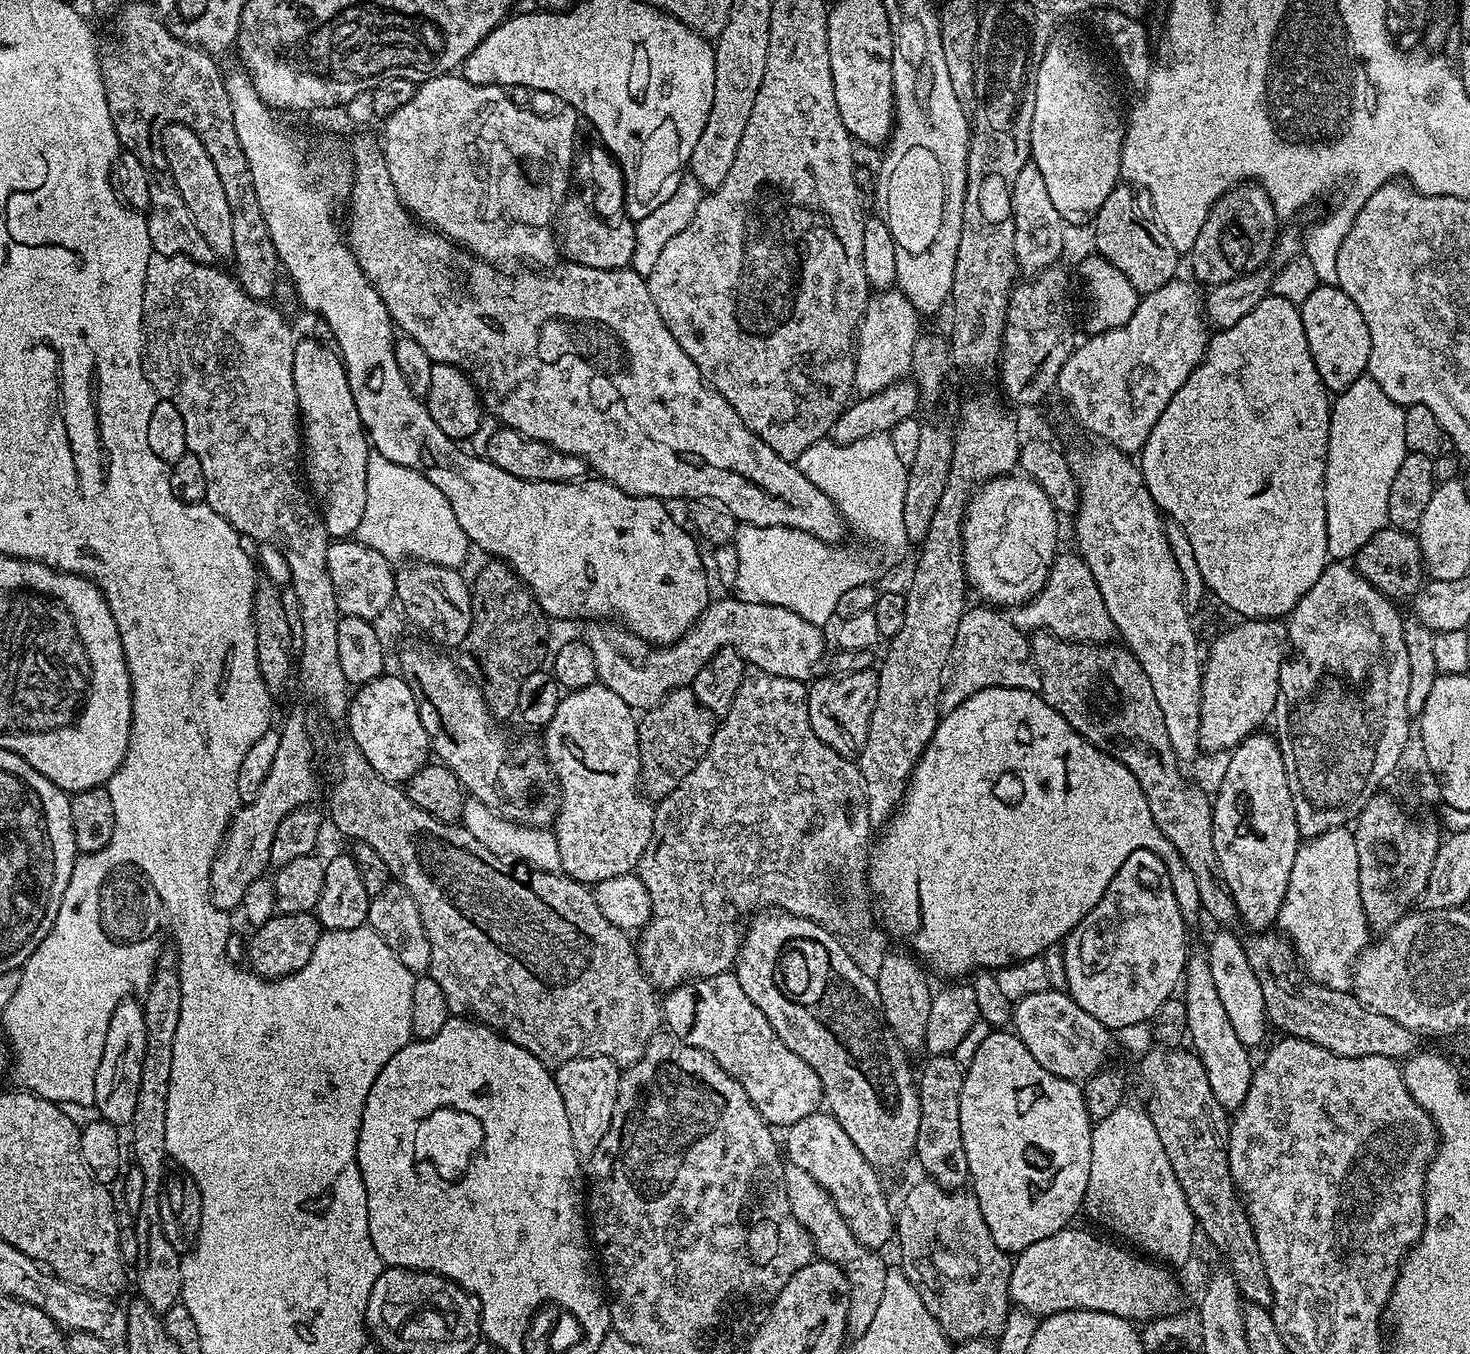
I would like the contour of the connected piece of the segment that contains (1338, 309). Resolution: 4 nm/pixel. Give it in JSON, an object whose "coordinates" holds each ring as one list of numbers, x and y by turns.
{"coordinates":[[1320,284,1298,307,1302,326,1306,330,1306,342,1310,346,1310,358,1314,358,1314,366,1318,370,1325,388,1332,394,1344,392,1346,386,1350,386,1350,382,1354,382,1368,371,1370,330,1366,330,1366,321,1362,319,1358,306,1354,306,1352,299,1339,286]]}

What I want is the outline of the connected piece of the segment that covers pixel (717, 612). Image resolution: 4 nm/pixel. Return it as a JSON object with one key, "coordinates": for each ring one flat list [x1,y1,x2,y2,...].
{"coordinates":[[713,599,704,609,703,614,692,623,686,635,678,638,673,644,663,646,650,646,647,640,641,636,635,636,628,627,616,622,589,623,586,641,590,650,593,651,596,680,610,690,614,690,614,694,618,694,618,698,622,698,622,702,629,704,633,710,647,710,661,704,675,688,689,687,698,674,698,670,702,670,702,666,710,662,712,655,723,648,733,648,744,659,745,665,766,670,766,674,805,682,811,681,817,675,816,667,824,656,825,629,821,625,806,622,806,618,802,618,797,612,792,612,788,608,781,607,780,604,731,599]]}

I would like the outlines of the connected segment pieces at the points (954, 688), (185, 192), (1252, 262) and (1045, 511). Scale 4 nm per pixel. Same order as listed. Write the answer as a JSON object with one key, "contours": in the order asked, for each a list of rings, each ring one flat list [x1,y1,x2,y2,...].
{"contours":[[[980,606,984,608,969,607,962,614,962,618,958,622,958,634,954,634,954,646,952,653,948,656,948,666,944,673,943,681,940,685,940,698,938,701,938,708,941,713,949,712,957,708,962,702,966,702,966,698,970,698,974,694,978,694,978,690,986,690,987,688,1017,688,1018,690,1030,690,1031,692,1039,692,1040,690,1040,675,1038,674,1038,666,1032,657,1032,646,1029,637,1021,632,1017,624,1012,623,1007,615,1003,616,1003,611,997,610,992,606]],[[168,122,164,128,164,149,162,155,166,165,166,171,171,176,178,194,182,198,182,202,186,202,186,210,190,210,190,218,194,218,194,226,198,226,198,234,202,234,202,238,206,238,206,243,210,246,210,250,214,250,217,257,231,257,235,250,235,230,234,218,231,217,230,204,226,198,226,190,223,189,222,178,219,177,217,167,214,161,206,152,206,146,203,144,198,134,190,128,190,126,181,122]],[[1255,182,1237,184,1226,194,1222,194,1212,204,1212,209,1206,215,1206,222,1202,230,1198,230,1198,238,1194,242,1190,257,1196,264,1196,272,1199,272,1197,279,1201,284,1224,284,1234,280,1238,276,1244,276,1247,272,1257,272,1259,268,1269,263,1273,248,1276,247,1278,239,1278,217,1266,190]],[[1023,474,995,476,981,484,968,499,968,509,964,511,962,542,964,543,964,578,969,589,981,596,981,601,992,606,1027,604,1044,588,1052,561,1058,555,1056,549,1056,507,1046,498,1046,490,1038,486,1031,477]]]}

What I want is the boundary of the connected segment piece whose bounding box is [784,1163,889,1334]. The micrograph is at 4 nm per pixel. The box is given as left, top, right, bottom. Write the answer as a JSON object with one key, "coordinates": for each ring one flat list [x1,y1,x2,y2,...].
{"coordinates":[[785,1163,784,1185,786,1198,790,1202,790,1210,794,1210,794,1218,810,1234,815,1255,822,1260,834,1262,846,1274,850,1282,850,1310,848,1311,848,1332,859,1334,870,1326,874,1313,878,1310,878,1302,882,1302,882,1294,886,1294,886,1274,889,1265,884,1264,881,1253,874,1248,867,1248,858,1238,854,1238,854,1230,846,1226,846,1218,838,1214,838,1206,830,1198,830,1194,802,1166]]}

